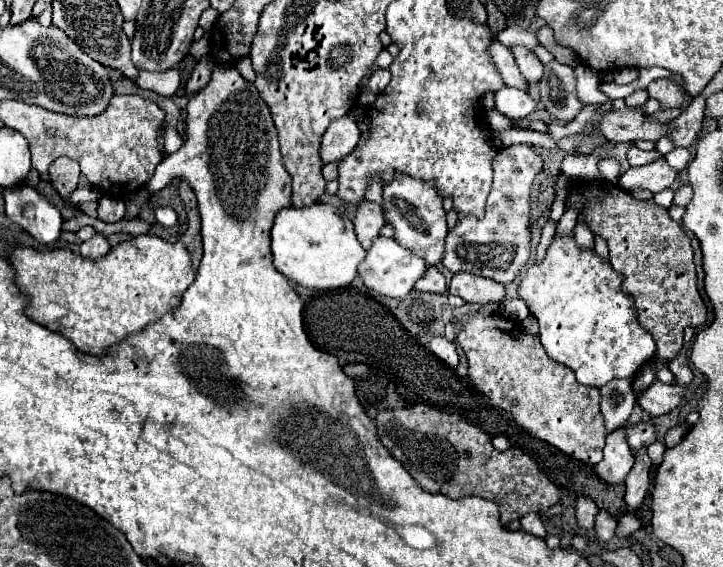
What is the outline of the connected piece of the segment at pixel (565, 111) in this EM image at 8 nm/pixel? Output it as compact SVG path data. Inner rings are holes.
M556 60L546 64L538 88L544 110L554 118L570 122L582 110L582 102L576 96L576 76L570 66L564 66Z

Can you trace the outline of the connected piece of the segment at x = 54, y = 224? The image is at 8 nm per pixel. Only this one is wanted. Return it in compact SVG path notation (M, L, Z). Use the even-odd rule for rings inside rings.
M14 188L14 192L4 190L6 216L34 236L40 244L52 244L60 238L62 216L58 208L36 188Z

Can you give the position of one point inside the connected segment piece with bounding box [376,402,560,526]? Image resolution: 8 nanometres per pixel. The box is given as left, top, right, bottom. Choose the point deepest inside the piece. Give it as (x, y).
(444, 453)

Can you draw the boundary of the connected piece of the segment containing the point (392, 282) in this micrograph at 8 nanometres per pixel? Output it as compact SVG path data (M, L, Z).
M376 236L374 246L370 246L366 258L362 260L362 266L358 266L358 274L370 290L390 296L390 298L404 298L414 288L414 282L426 272L426 268L428 268L426 262L414 252L402 248L392 238Z

